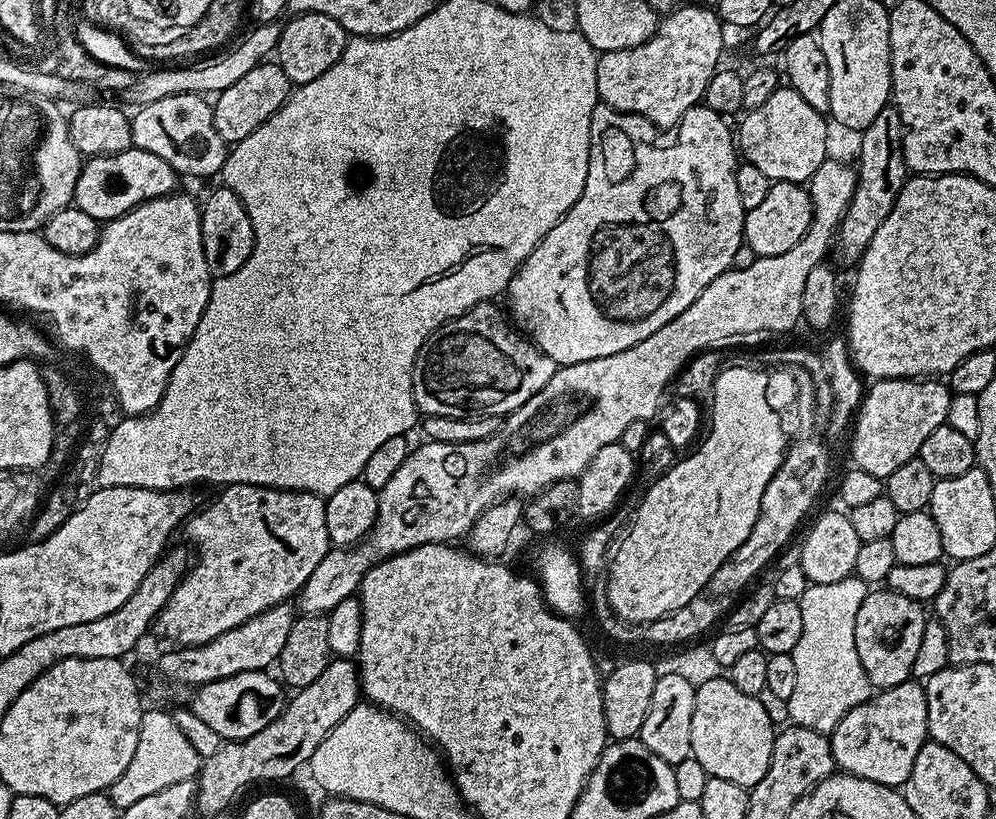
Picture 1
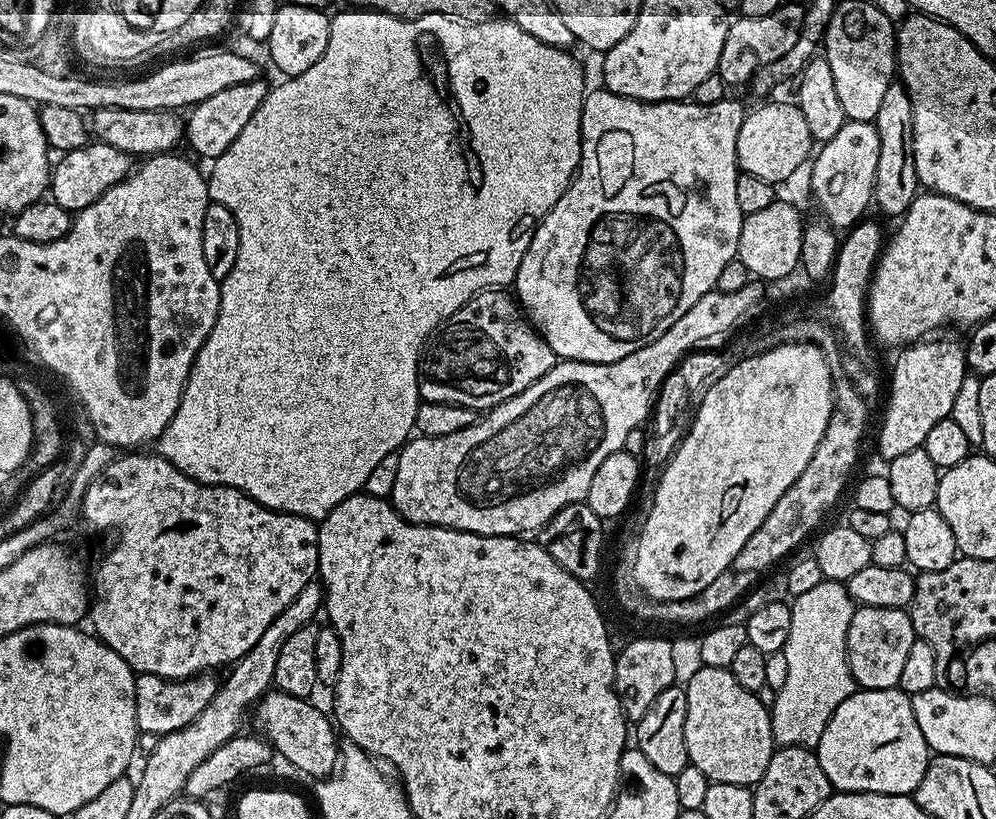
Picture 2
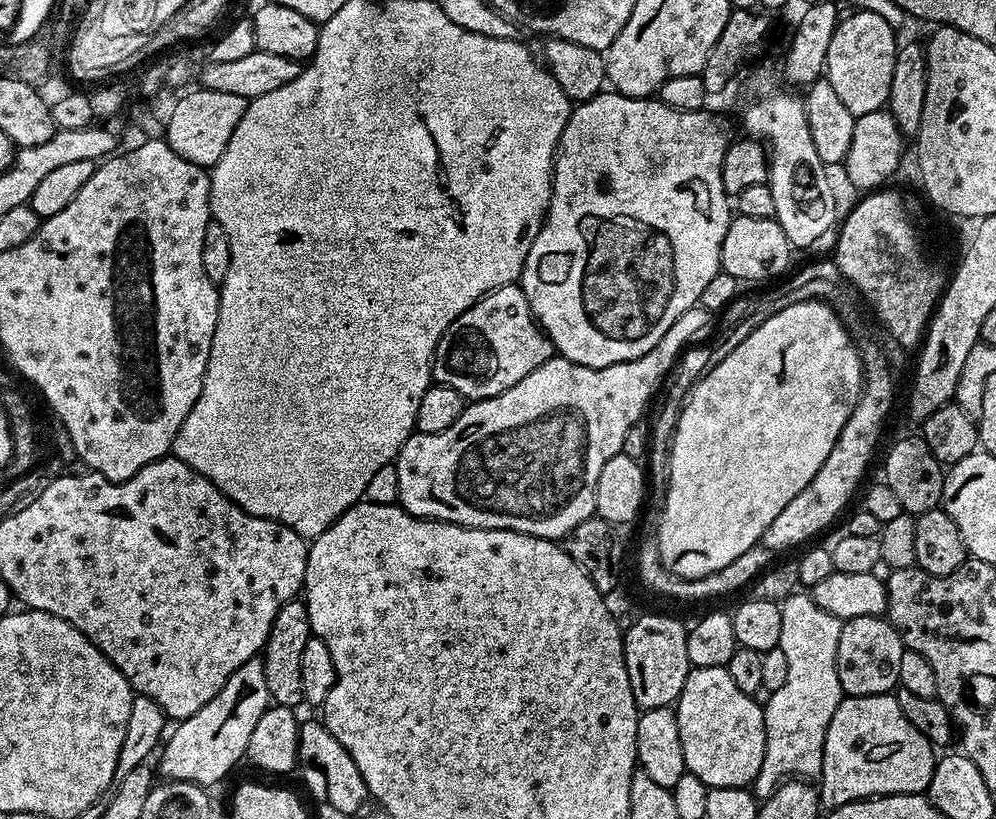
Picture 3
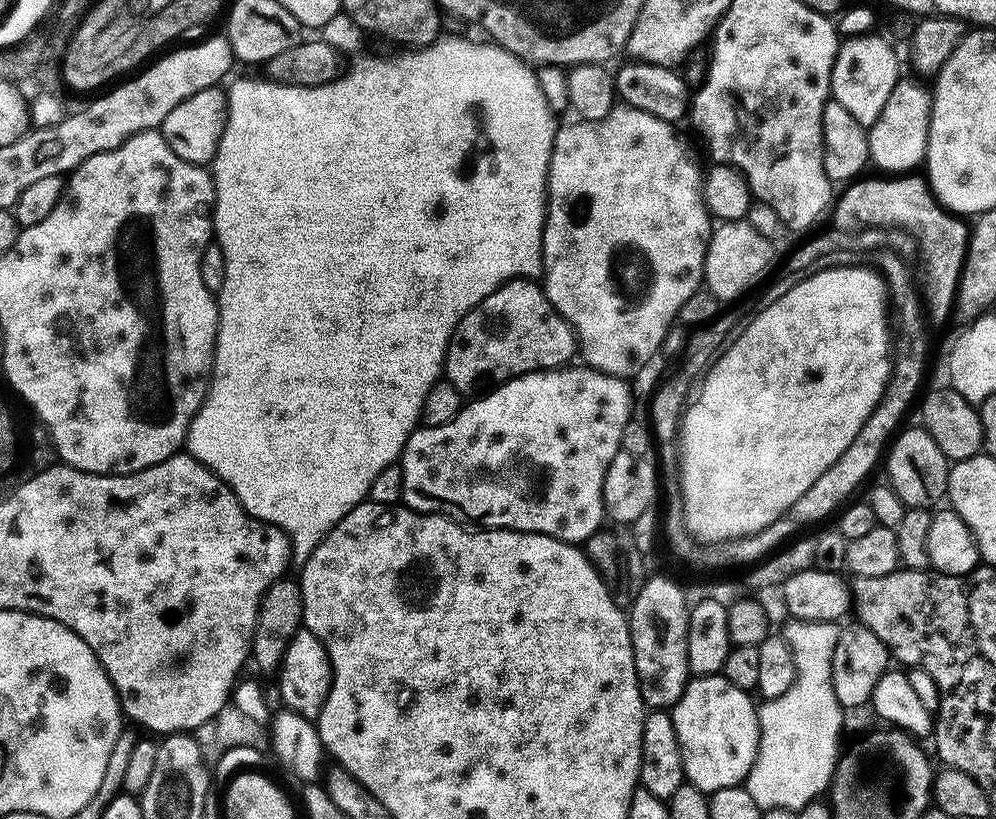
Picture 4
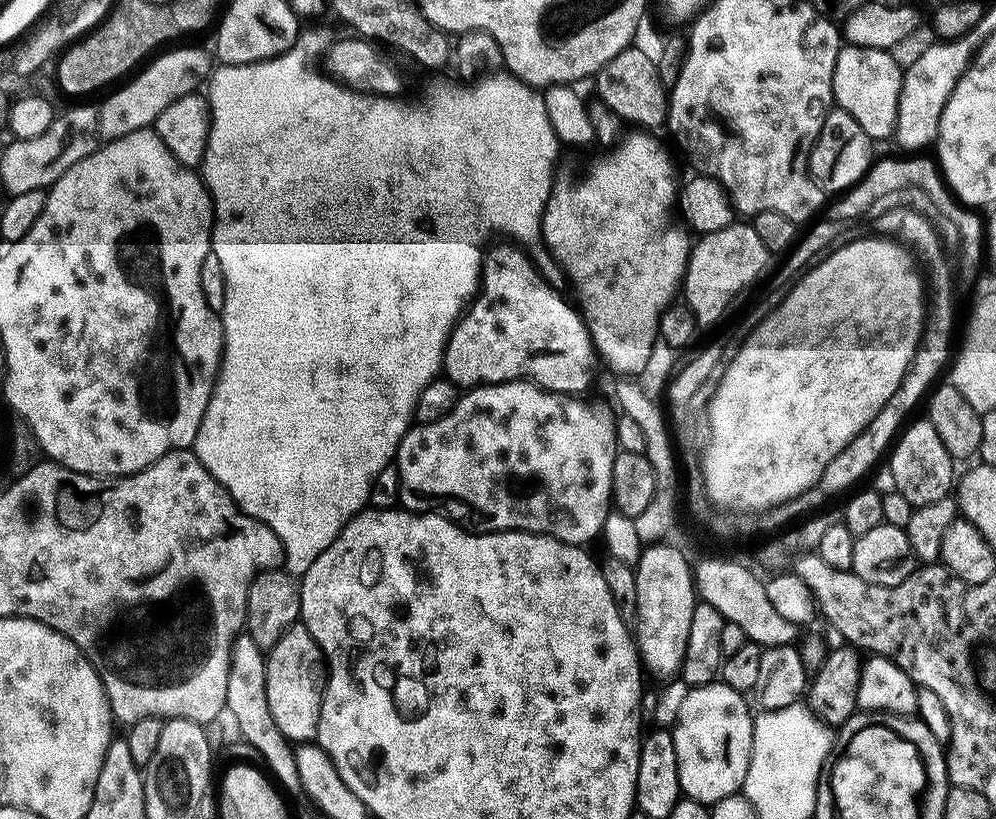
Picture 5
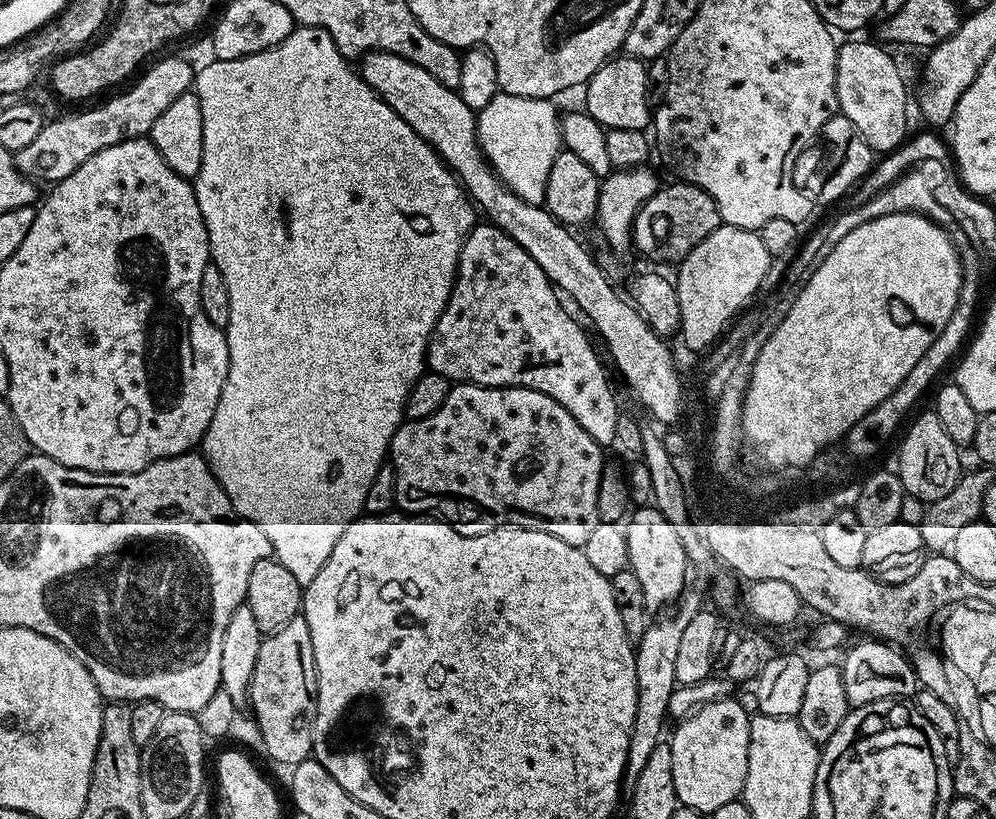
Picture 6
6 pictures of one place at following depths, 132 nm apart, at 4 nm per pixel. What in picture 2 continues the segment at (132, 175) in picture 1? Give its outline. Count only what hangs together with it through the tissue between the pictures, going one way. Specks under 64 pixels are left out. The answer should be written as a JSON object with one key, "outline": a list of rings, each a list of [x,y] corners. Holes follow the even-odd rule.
{"outline":[[[103,142],[83,144],[78,150],[63,153],[57,160],[60,161],[57,164],[55,161],[50,168],[50,200],[73,214],[98,202],[106,190],[126,179],[134,168],[133,157]]]}

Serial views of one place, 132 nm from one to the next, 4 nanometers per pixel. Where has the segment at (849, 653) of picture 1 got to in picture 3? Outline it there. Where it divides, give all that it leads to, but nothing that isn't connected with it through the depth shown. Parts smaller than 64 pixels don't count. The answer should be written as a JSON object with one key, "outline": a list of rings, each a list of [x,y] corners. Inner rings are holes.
{"outline":[[[790,595],[780,604],[782,634],[779,648],[782,654],[786,654],[787,673],[786,682],[782,682],[782,686],[778,686],[778,690],[767,697],[768,704],[763,705],[766,746],[762,758],[762,770],[758,770],[754,781],[755,795],[760,798],[769,796],[779,784],[783,784],[789,778],[819,777],[827,727],[830,726],[830,720],[840,701],[845,698],[836,669],[838,634],[842,622],[834,614],[822,610],[822,606],[818,606],[818,602],[814,602],[811,595],[800,595]]]}

